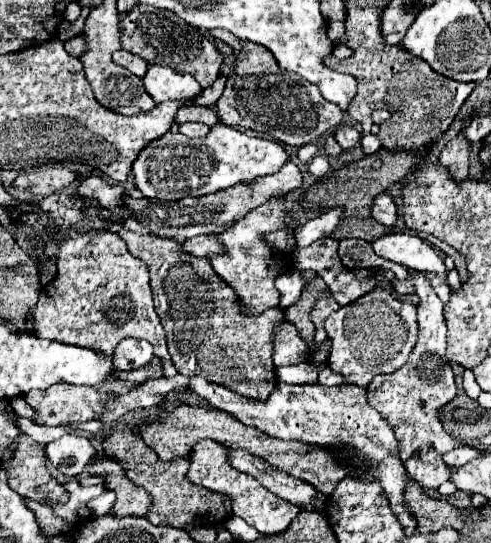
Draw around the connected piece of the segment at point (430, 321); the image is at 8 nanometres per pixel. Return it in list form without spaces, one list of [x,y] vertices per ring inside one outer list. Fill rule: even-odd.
[[[408,269],[408,277],[416,285],[416,295],[420,297],[418,305],[418,341],[410,353],[410,359],[404,367],[390,375],[380,375],[376,377],[368,387],[368,403],[374,407],[386,421],[392,425],[394,435],[400,443],[400,459],[414,477],[414,481],[424,487],[440,487],[442,483],[450,481],[450,467],[442,461],[442,455],[458,445],[452,435],[448,435],[442,427],[442,421],[438,417],[440,409],[454,399],[456,395],[456,383],[454,383],[454,373],[450,363],[446,363],[444,353],[446,353],[446,321],[442,315],[442,301],[434,291],[430,291],[430,283],[416,275],[414,271]]]

